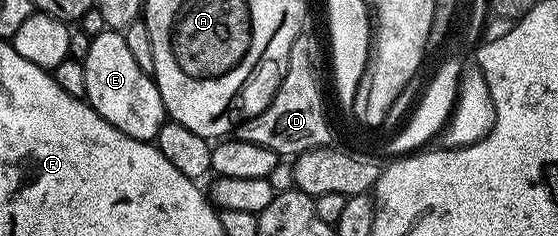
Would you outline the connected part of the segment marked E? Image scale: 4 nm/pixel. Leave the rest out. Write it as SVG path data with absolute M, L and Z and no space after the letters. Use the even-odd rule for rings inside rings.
M105 30L91 36L89 53L82 59L85 69L85 102L109 125L121 129L134 139L154 140L165 122L161 93L154 78L137 65L129 45L125 45L122 30Z

